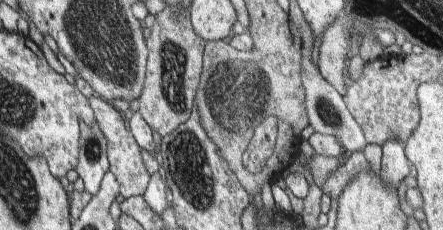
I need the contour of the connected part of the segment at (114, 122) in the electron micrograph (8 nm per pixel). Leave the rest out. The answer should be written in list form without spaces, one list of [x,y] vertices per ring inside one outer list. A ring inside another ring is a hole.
[[[96,94],[91,95],[88,101],[97,119],[97,123],[106,138],[106,153],[110,164],[110,171],[119,181],[121,196],[125,199],[136,196],[143,197],[144,192],[147,190],[151,173],[145,166],[142,148],[137,145],[137,141],[133,138],[131,131],[125,128],[123,113],[115,108],[110,101],[106,101]]]

